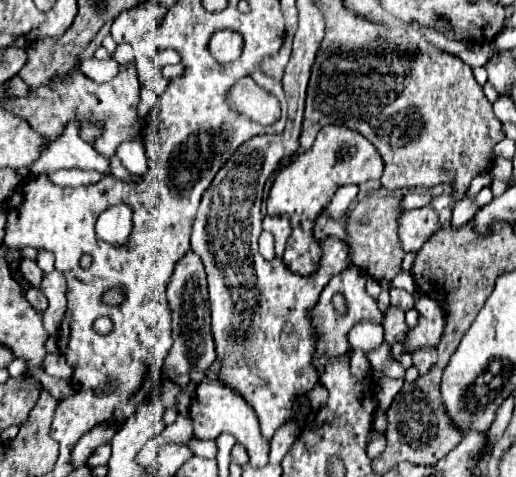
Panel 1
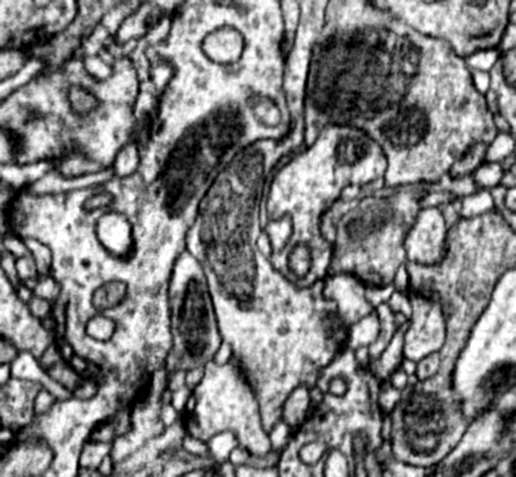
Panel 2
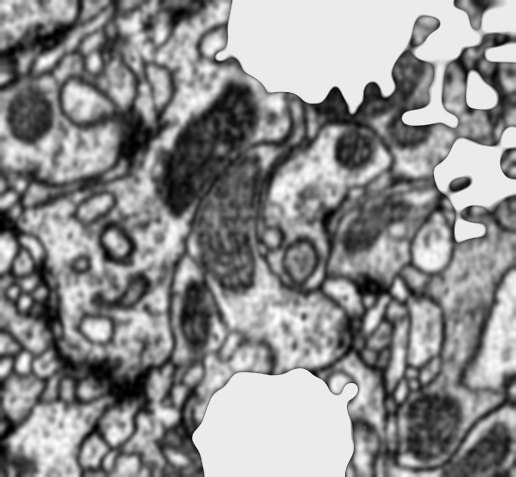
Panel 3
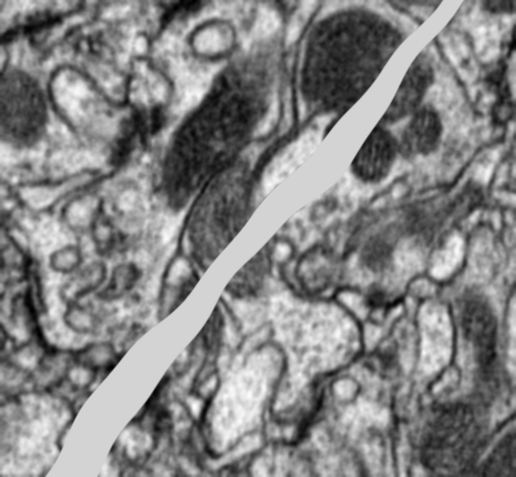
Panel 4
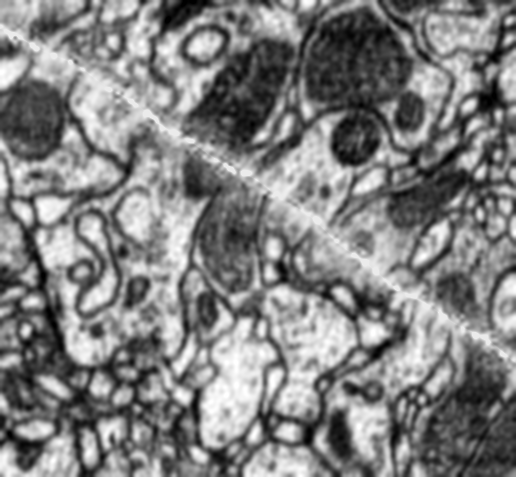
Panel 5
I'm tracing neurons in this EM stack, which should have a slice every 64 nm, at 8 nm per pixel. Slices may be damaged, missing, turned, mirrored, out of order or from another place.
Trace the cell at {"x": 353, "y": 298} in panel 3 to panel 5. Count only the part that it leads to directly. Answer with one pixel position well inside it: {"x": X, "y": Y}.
{"x": 340, "y": 294}

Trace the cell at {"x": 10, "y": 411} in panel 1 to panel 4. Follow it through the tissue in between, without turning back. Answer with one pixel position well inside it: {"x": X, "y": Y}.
{"x": 7, "y": 377}

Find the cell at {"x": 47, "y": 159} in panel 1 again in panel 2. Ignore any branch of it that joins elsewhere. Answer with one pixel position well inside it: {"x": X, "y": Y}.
{"x": 20, "y": 178}

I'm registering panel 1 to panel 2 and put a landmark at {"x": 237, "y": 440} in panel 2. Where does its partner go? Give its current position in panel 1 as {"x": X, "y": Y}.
{"x": 237, "y": 440}

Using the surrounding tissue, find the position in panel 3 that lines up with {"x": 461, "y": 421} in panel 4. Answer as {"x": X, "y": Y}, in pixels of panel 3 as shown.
{"x": 448, "y": 411}

